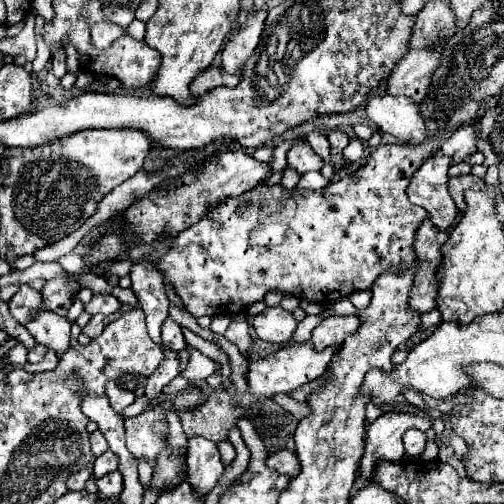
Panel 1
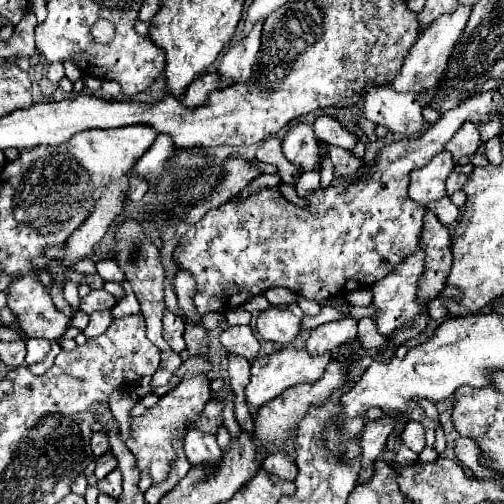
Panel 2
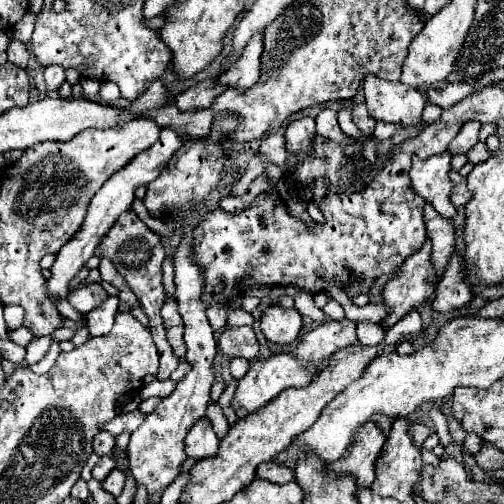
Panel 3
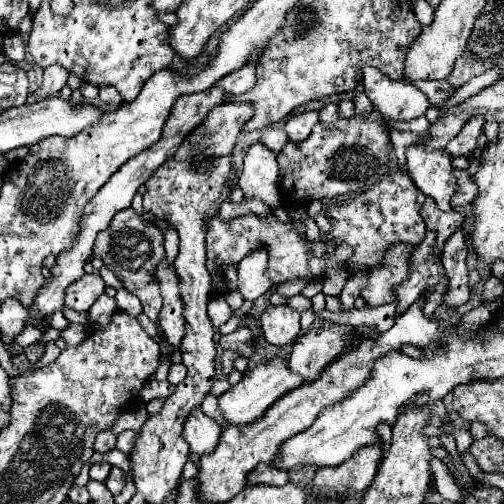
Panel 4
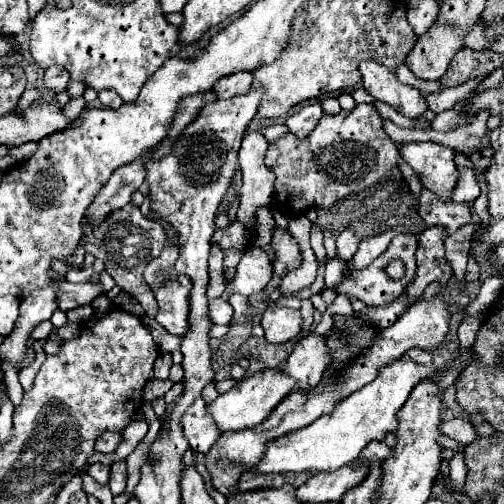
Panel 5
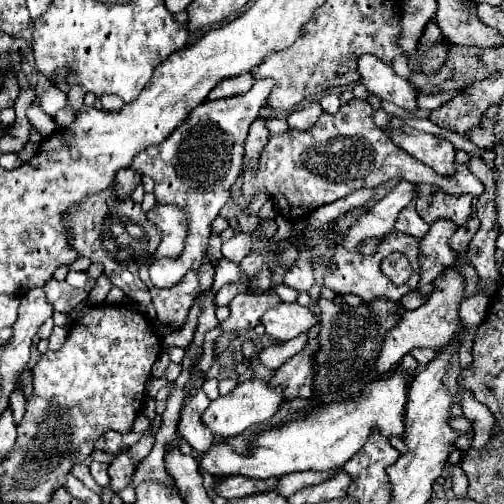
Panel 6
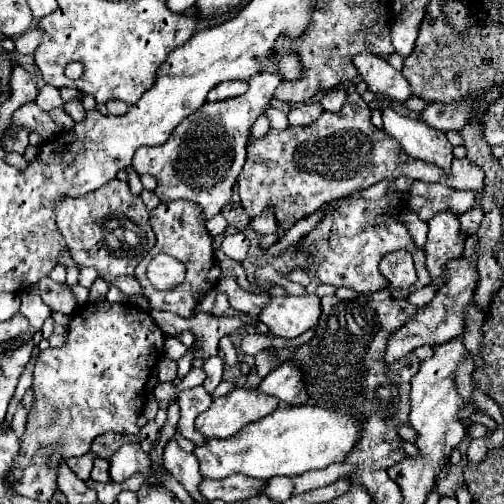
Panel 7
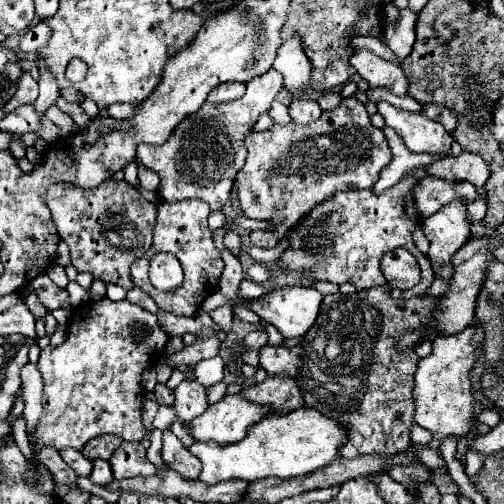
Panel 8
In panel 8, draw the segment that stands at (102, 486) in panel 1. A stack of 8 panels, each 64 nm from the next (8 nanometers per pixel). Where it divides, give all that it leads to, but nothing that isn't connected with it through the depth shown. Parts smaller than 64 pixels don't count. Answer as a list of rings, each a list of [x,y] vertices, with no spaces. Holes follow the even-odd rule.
[[[122,442],[122,446],[110,458],[114,480],[134,478],[134,476],[152,476],[156,466],[146,458],[146,450],[140,442]]]

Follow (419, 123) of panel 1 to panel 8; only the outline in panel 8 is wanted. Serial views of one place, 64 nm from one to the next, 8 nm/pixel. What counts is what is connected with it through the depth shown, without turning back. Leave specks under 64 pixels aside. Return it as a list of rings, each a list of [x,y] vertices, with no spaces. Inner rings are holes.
[[[358,48],[352,54],[350,64],[370,84],[370,88],[378,88],[378,86],[380,88],[388,88],[396,96],[408,94],[408,80],[404,76],[402,68],[396,66],[396,64],[392,64],[392,62],[382,60],[374,52]]]

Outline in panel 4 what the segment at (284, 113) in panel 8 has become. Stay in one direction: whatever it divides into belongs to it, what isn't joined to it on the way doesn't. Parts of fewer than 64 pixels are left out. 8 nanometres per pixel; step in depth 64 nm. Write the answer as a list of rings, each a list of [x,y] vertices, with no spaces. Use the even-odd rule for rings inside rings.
[[[274,126],[274,128],[264,130],[264,134],[262,134],[260,142],[262,142],[270,152],[274,152],[274,154],[276,154],[276,152],[280,152],[280,148],[284,148],[284,144],[288,142],[288,136],[286,136],[284,128]]]

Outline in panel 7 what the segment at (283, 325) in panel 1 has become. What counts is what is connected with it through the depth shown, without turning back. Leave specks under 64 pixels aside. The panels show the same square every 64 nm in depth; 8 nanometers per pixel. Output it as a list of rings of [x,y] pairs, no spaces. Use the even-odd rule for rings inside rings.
[[[314,294],[304,298],[286,296],[272,298],[272,302],[260,312],[260,322],[264,322],[272,336],[292,340],[306,330],[314,328],[320,318],[320,300]]]

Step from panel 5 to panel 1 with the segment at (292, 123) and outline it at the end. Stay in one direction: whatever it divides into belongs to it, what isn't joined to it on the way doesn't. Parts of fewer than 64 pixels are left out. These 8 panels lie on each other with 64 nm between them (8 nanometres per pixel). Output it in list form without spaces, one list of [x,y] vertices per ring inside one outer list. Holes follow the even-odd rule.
[[[302,138],[290,148],[288,166],[294,168],[298,174],[306,174],[310,170],[322,170],[324,162],[322,162],[322,158],[318,154],[314,154],[310,144]]]

